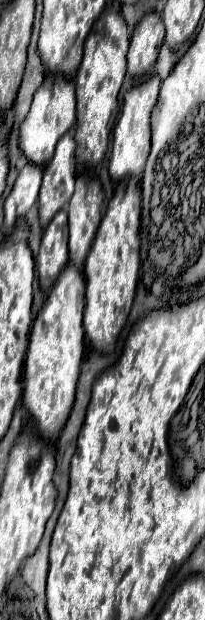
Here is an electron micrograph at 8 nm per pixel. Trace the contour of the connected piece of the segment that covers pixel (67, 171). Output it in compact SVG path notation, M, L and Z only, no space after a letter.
M73 127L71 131L57 143L55 157L45 165L43 171L43 183L39 193L39 223L41 229L49 225L49 219L65 207L65 203L73 195L73 183L75 183L75 139L73 139Z

